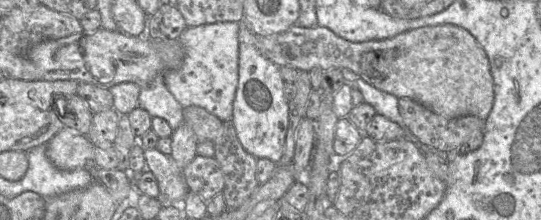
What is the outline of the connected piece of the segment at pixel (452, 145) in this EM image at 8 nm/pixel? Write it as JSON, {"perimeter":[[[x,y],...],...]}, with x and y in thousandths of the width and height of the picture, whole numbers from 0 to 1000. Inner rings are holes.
{"perimeter":[[[738,445],[736,491],[762,609],[815,691],[839,695],[869,618],[895,595],[896,545],[874,523],[824,536],[754,445]]]}

